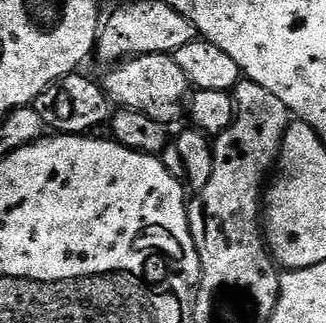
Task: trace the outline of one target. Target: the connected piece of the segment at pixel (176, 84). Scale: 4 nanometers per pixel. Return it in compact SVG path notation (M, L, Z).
M134 55L132 59L112 64L106 71L109 72L103 78L105 93L117 107L147 113L147 117L166 125L172 125L183 115L191 84L173 55Z

